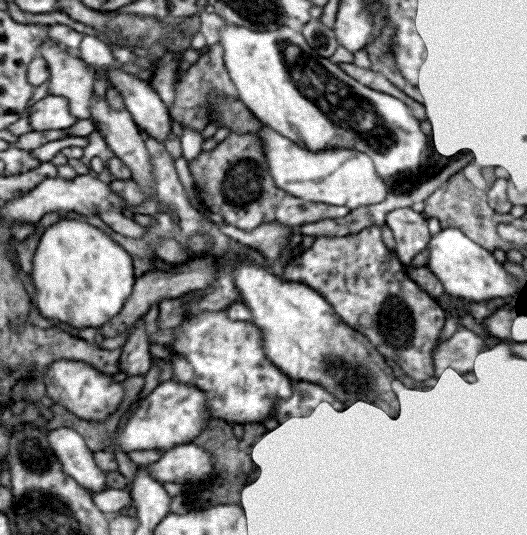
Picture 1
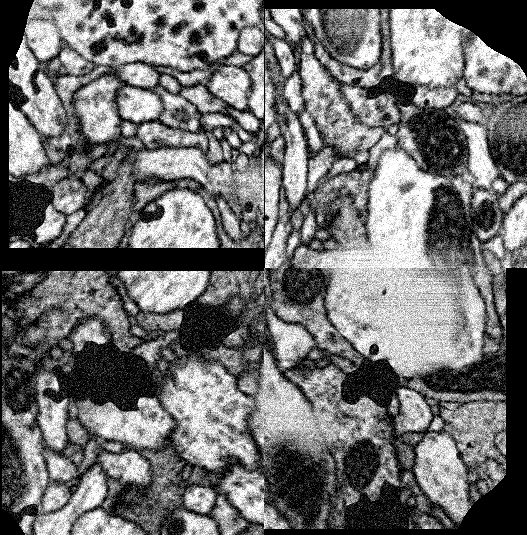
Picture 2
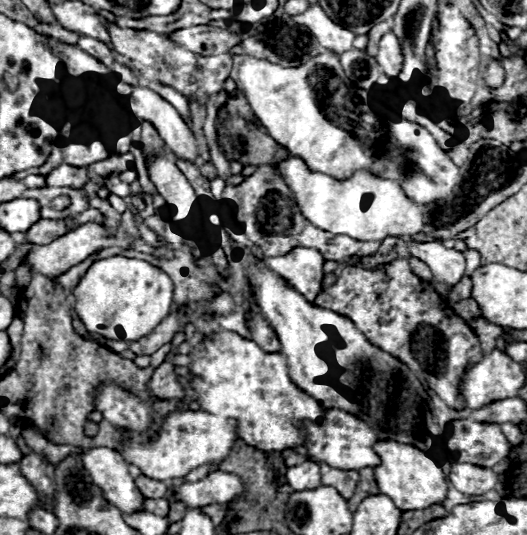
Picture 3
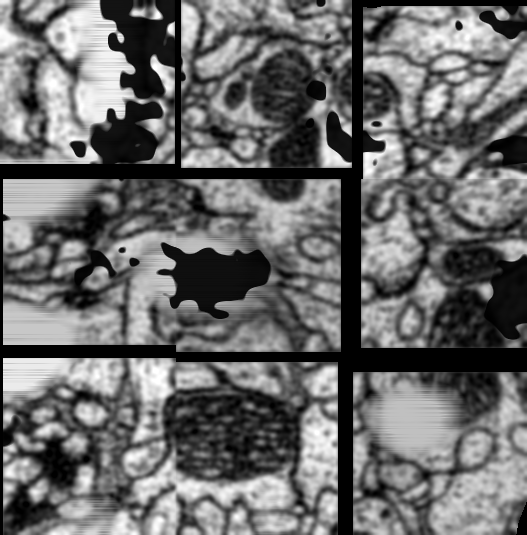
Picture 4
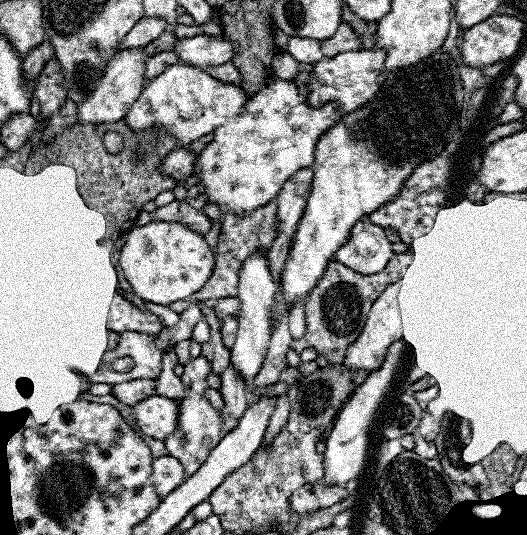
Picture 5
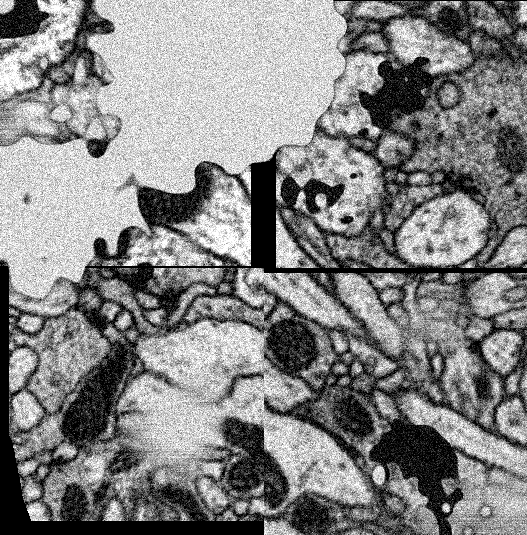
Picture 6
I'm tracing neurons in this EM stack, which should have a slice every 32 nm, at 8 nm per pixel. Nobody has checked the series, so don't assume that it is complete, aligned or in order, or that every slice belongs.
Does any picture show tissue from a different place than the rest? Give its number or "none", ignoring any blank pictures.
4

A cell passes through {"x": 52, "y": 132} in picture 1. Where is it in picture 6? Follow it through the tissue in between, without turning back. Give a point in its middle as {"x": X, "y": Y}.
{"x": 519, "y": 317}

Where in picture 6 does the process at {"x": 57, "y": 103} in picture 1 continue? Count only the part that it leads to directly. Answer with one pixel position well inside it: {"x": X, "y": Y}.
{"x": 500, "y": 349}

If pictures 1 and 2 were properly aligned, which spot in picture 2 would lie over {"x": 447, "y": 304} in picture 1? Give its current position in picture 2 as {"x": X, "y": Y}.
{"x": 407, "y": 481}

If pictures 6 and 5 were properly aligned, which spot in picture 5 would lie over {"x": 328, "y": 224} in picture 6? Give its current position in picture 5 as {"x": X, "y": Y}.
{"x": 264, "y": 196}

